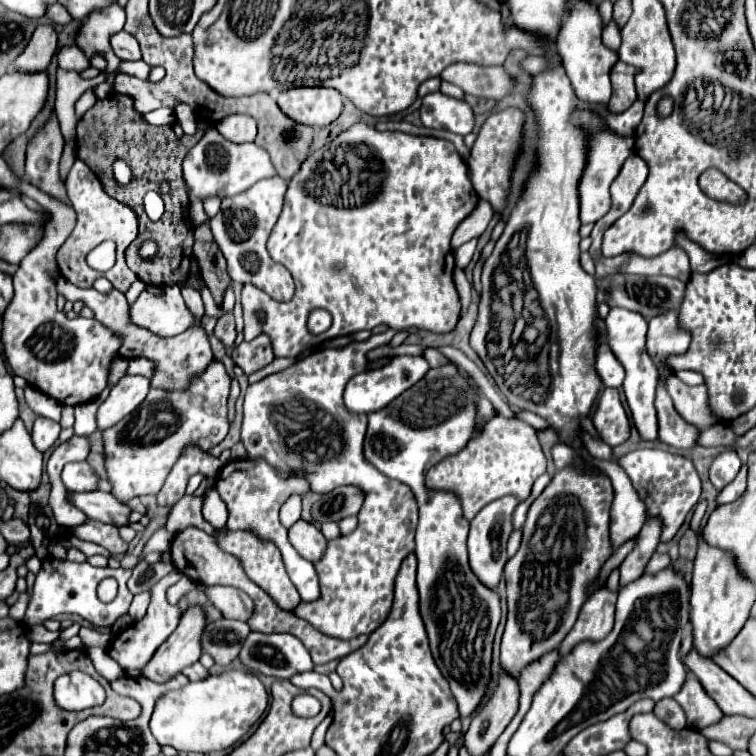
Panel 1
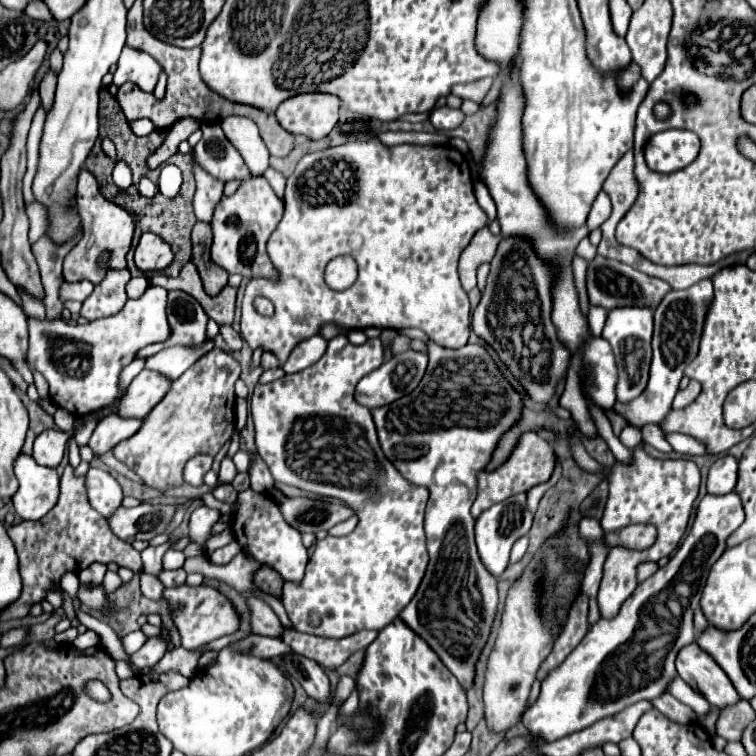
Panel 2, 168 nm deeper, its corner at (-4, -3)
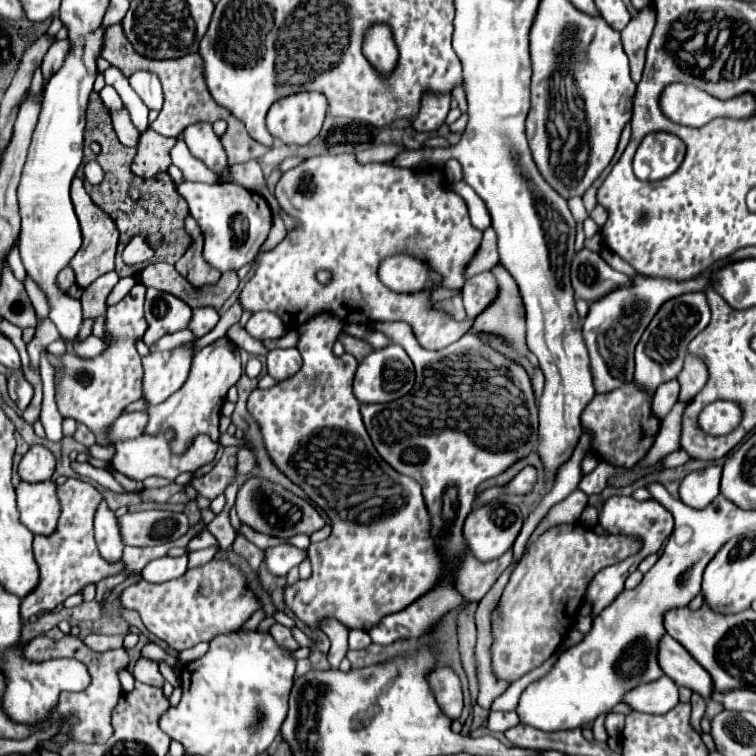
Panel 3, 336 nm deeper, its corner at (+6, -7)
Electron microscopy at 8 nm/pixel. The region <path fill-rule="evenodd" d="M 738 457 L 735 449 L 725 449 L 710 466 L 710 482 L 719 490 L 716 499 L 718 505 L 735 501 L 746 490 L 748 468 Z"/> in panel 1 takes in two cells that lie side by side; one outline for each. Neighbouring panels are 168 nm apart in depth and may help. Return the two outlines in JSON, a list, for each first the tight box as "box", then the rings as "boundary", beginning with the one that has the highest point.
[{"box":[709,449,743,490],"boundary":[[[725,449],[714,459],[710,466],[709,477],[716,490],[722,489],[734,481],[743,466],[735,449]]]},{"box":[716,465,748,505],"boundary":[[[743,465],[738,472],[734,481],[726,485],[722,491],[717,494],[716,502],[718,505],[724,503],[733,502],[736,499],[742,497],[743,492],[746,490],[746,481],[748,480],[748,468],[747,465]]]}]

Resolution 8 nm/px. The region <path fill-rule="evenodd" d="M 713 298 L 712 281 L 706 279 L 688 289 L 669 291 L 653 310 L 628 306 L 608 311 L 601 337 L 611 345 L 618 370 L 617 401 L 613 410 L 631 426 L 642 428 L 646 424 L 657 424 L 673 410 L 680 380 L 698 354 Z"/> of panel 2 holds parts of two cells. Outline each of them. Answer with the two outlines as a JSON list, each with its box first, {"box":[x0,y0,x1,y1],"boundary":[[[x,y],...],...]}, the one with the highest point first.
[{"box":[613,279,714,428],"boundary":[[[711,279],[699,281],[684,290],[671,290],[660,301],[654,311],[653,351],[648,383],[639,397],[627,404],[616,401],[613,410],[622,415],[631,426],[642,428],[646,424],[657,424],[664,420],[672,408],[674,397],[679,392],[680,380],[688,365],[698,354],[701,335],[710,304],[714,298]]]},{"box":[601,306,654,404],"boundary":[[[628,306],[608,311],[601,337],[611,345],[616,360],[618,378],[615,391],[617,400],[621,403],[627,404],[627,402],[639,397],[645,391],[653,354],[651,349],[653,324],[654,311],[651,308]]]}]

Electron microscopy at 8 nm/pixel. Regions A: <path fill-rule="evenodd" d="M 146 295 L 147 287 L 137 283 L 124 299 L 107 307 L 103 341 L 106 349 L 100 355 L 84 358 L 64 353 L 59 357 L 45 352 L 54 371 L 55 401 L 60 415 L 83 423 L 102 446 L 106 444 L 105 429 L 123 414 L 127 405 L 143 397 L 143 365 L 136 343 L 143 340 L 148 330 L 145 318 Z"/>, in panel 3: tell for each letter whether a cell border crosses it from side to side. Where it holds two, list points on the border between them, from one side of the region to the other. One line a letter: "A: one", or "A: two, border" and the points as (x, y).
A: one

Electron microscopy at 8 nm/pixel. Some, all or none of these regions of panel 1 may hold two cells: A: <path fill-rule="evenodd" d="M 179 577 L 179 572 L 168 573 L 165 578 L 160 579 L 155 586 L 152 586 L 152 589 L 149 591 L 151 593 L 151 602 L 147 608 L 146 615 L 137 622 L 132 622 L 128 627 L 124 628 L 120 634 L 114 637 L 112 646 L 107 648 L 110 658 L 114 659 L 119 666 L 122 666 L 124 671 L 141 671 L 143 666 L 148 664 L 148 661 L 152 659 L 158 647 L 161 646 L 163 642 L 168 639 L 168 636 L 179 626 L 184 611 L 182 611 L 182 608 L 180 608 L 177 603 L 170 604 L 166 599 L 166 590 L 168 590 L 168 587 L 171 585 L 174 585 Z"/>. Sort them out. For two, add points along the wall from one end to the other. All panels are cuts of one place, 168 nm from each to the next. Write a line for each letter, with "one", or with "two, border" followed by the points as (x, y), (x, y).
A: one

